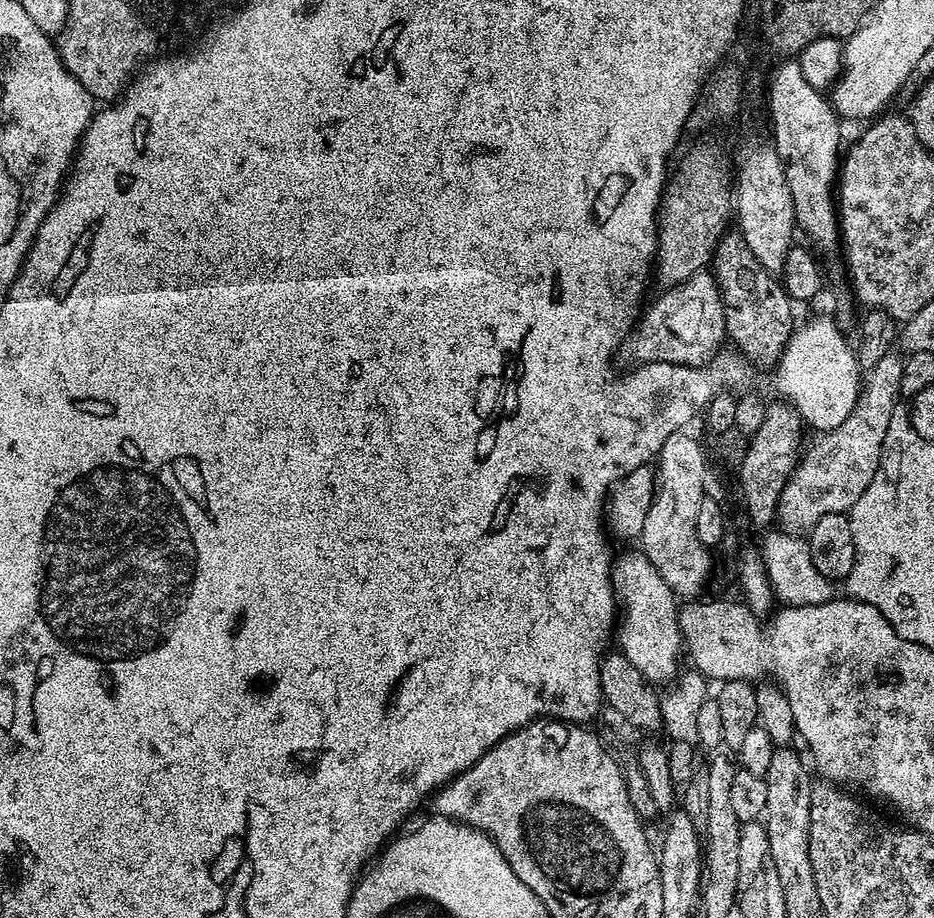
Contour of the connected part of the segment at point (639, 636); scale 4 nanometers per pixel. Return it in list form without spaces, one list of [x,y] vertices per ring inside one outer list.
[[[640,550],[615,557],[612,588],[616,591],[617,601],[622,609],[618,620],[619,651],[630,658],[630,662],[634,662],[634,666],[638,666],[638,670],[653,685],[664,686],[674,681],[682,668],[682,633],[676,593],[670,590],[670,586],[666,586],[666,578],[662,578],[662,574],[654,570],[650,558]]]

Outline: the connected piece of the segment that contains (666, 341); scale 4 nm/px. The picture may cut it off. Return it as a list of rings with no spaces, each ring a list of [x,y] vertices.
[[[708,270],[699,272],[660,295],[652,305],[647,305],[636,327],[624,341],[622,352],[636,360],[632,362],[637,365],[685,364],[688,367],[701,367],[711,363],[726,344],[724,307],[715,275]]]

